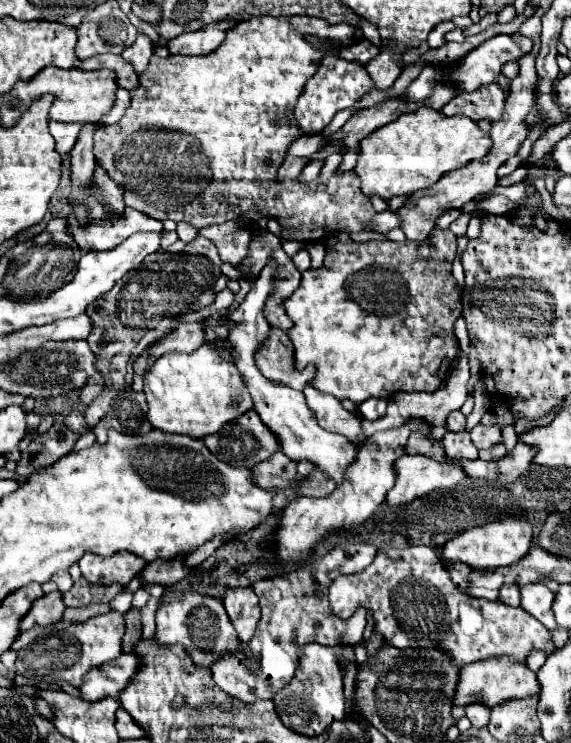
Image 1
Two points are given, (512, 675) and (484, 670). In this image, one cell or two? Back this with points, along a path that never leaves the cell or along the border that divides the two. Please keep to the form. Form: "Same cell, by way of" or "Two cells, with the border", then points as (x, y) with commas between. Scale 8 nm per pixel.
Same cell, by way of (498, 670)

